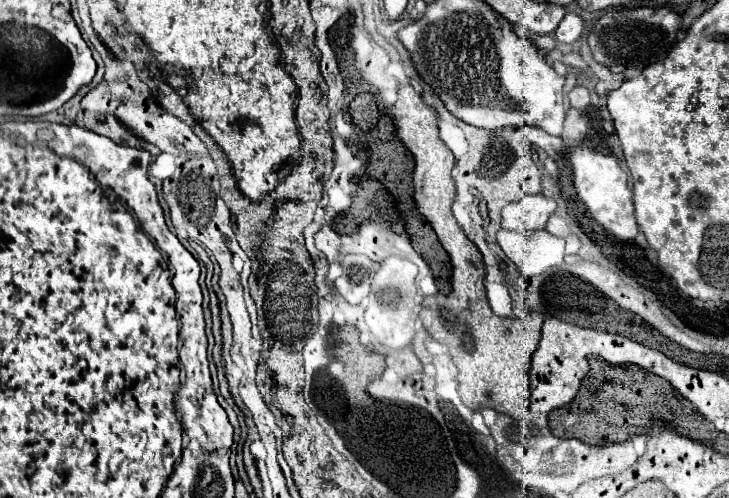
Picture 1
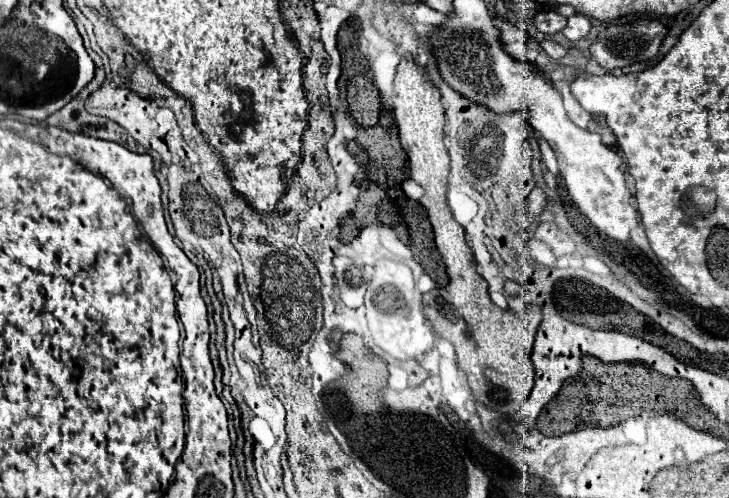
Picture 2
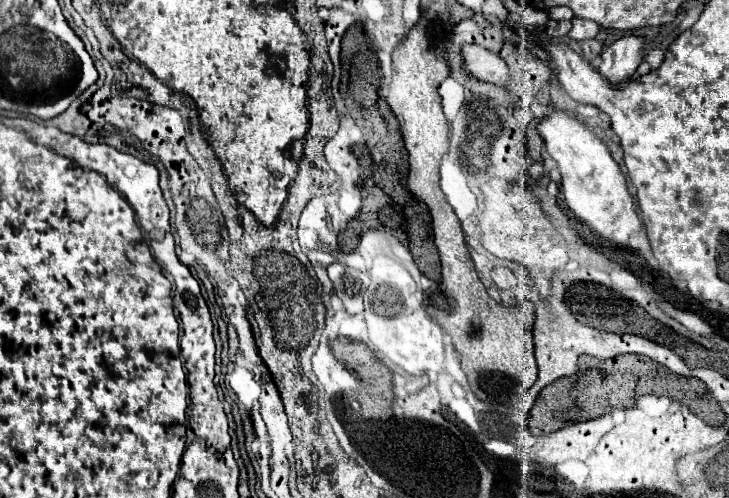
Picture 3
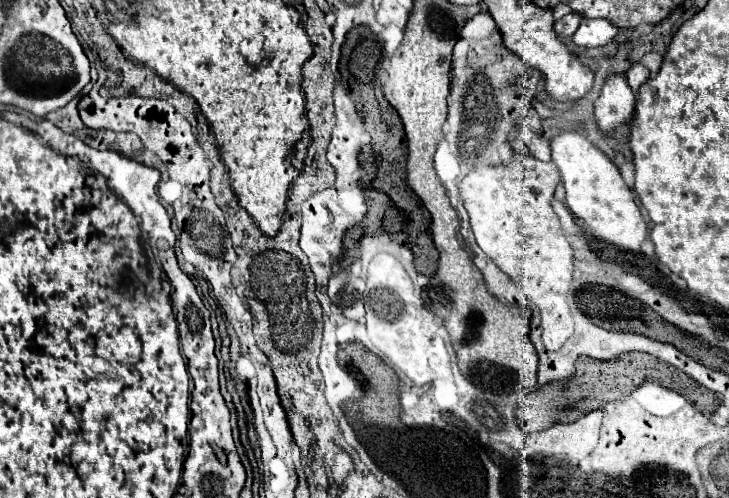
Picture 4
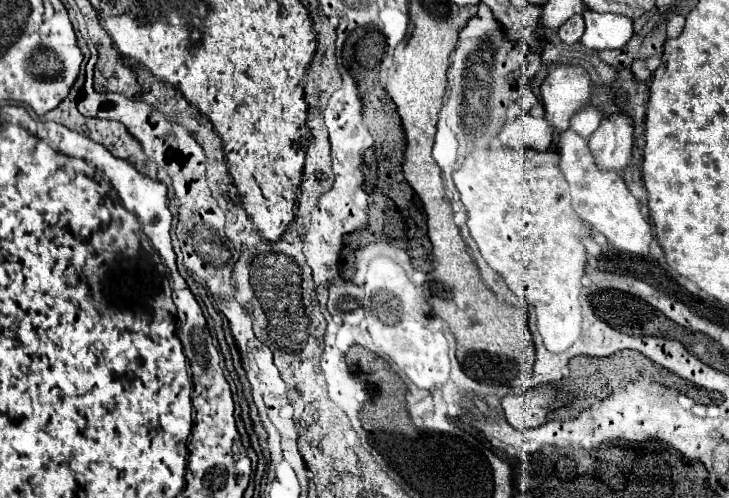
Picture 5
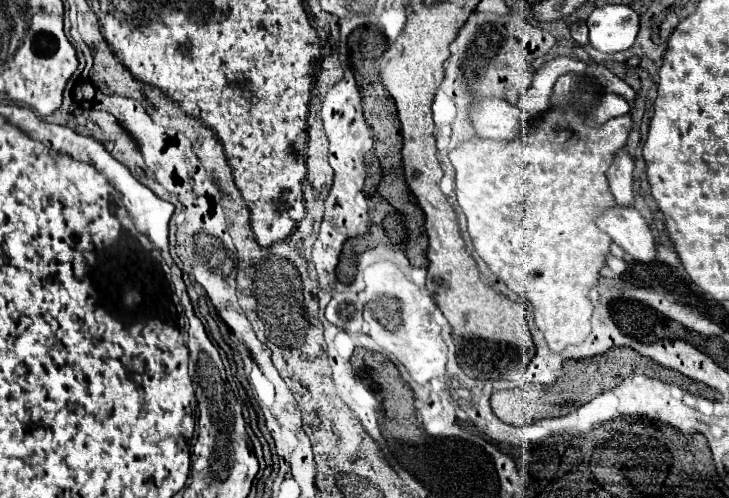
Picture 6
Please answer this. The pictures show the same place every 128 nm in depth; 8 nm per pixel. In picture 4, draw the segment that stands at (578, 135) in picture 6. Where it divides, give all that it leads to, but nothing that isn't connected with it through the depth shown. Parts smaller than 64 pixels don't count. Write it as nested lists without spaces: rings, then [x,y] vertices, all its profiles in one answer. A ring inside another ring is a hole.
[[[518,154],[508,164],[500,166],[478,166],[474,168],[462,182],[460,194],[464,200],[464,208],[470,214],[470,226],[476,236],[476,244],[506,272],[522,290],[530,296],[532,302],[540,308],[542,314],[542,340],[548,350],[558,350],[574,332],[574,322],[566,304],[564,288],[570,288],[572,280],[572,246],[564,238],[560,228],[560,220],[552,210],[554,188],[560,184],[560,176],[554,176],[552,162],[538,162],[532,156]]]

